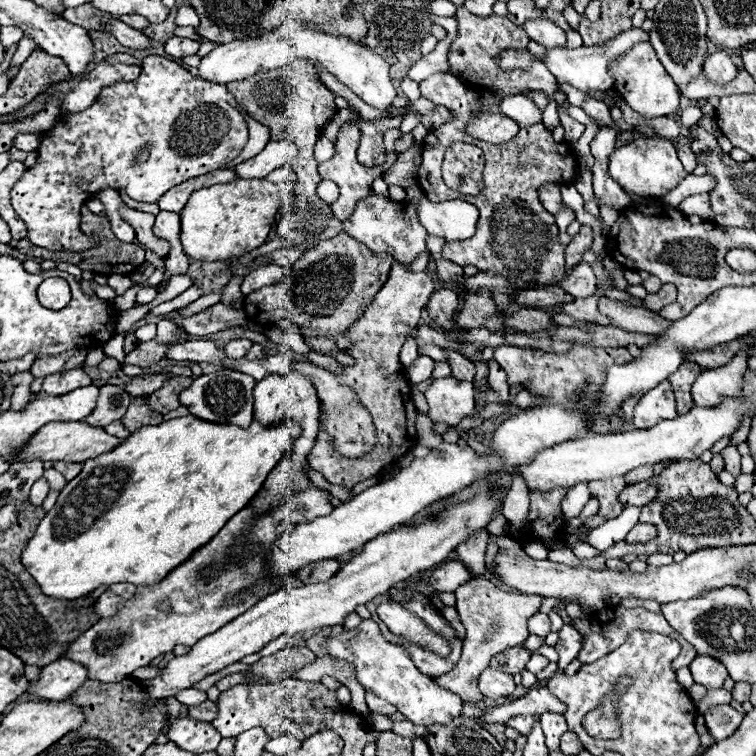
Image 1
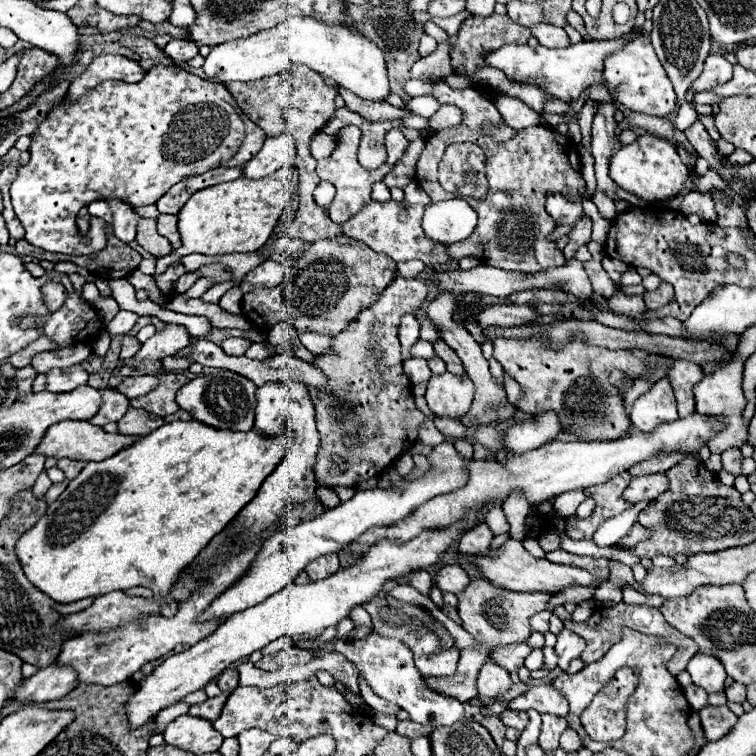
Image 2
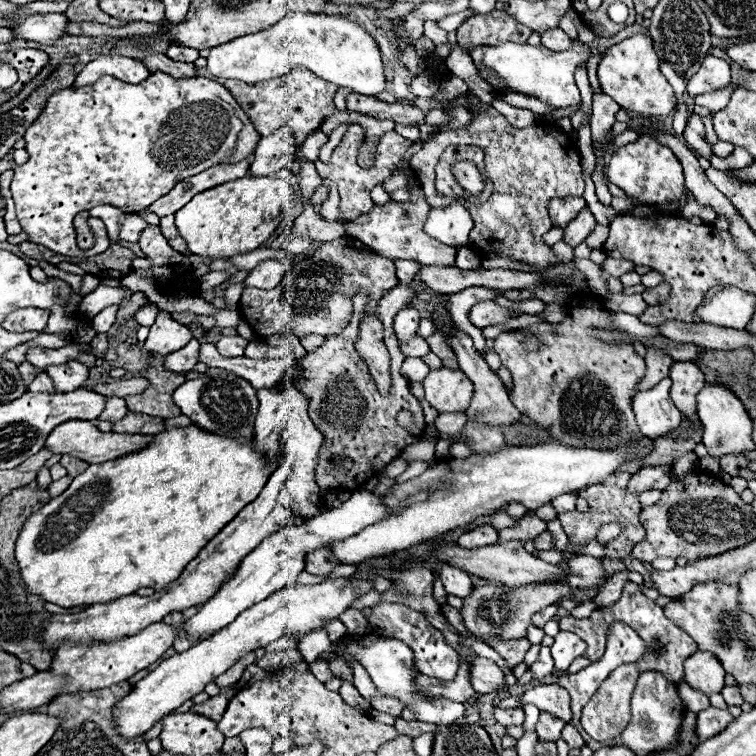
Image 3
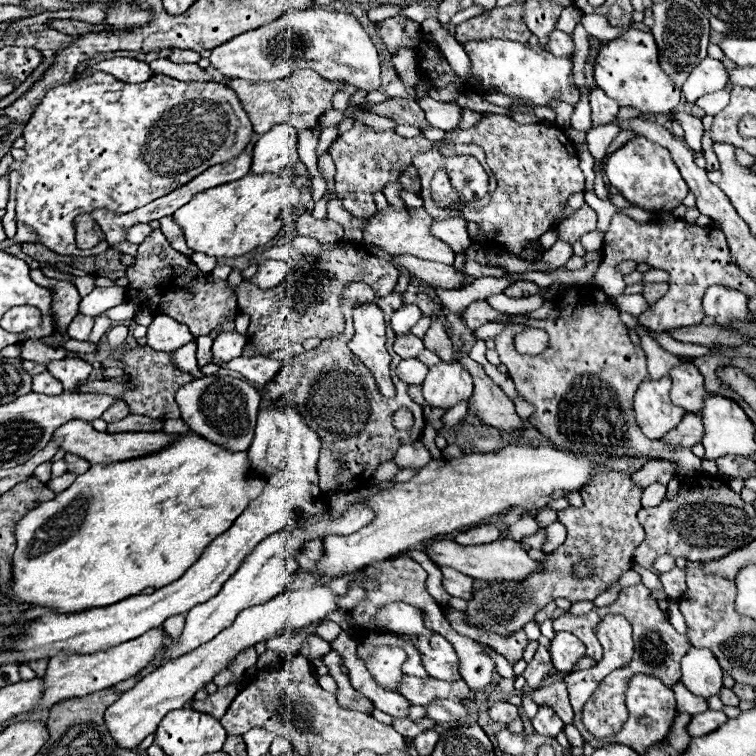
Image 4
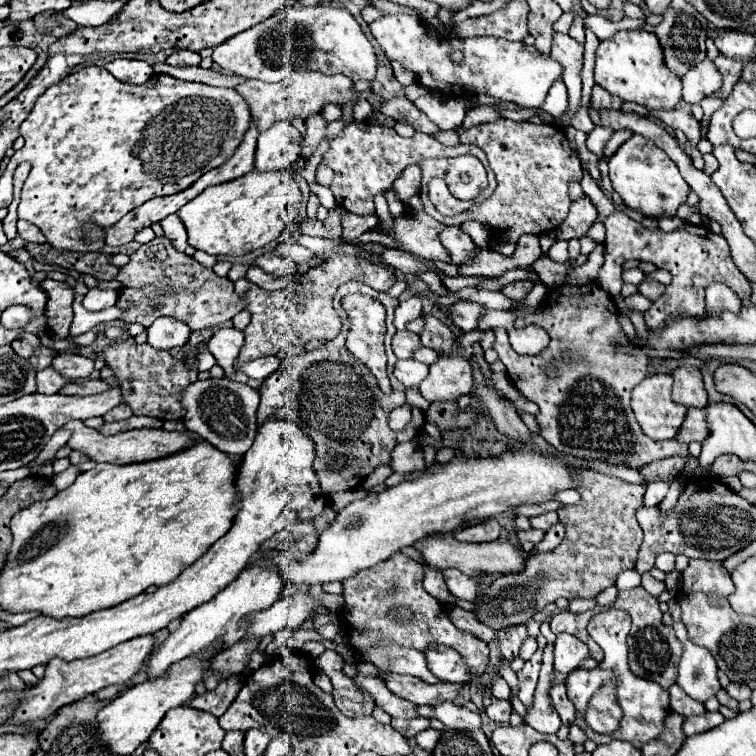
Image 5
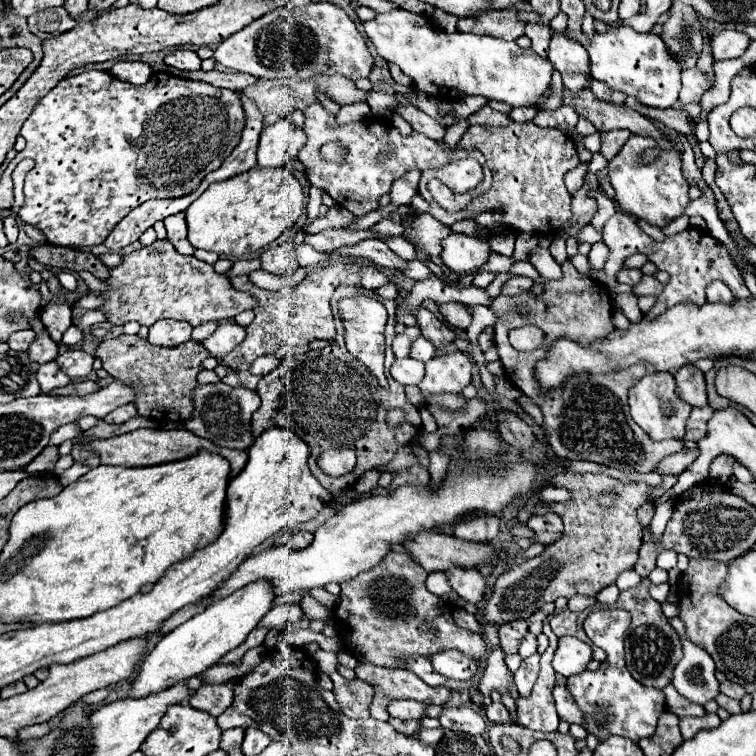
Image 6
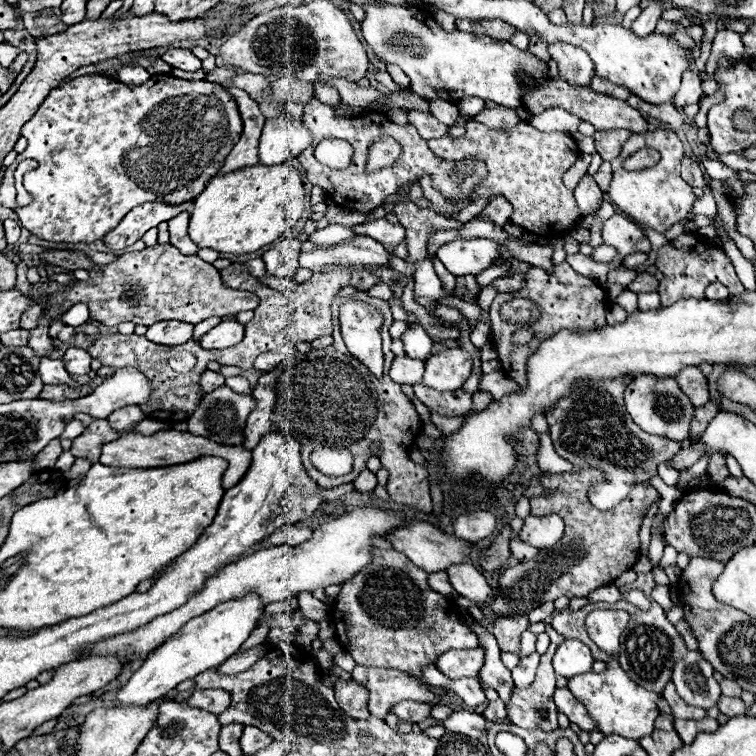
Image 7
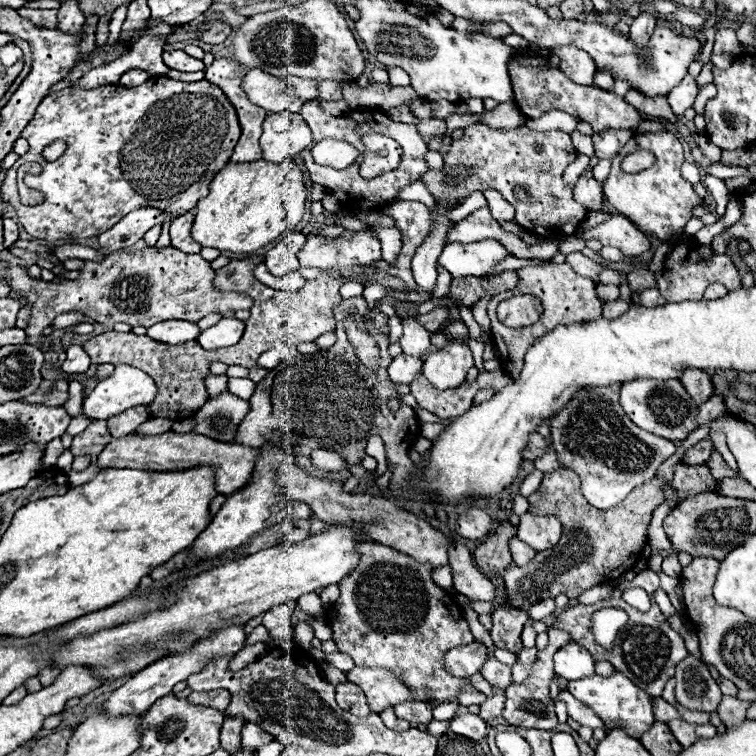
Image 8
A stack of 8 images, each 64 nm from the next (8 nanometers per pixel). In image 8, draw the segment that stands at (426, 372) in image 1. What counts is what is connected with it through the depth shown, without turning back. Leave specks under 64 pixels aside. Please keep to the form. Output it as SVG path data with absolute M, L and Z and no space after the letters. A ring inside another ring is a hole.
M408 354L396 356L388 366L388 374L394 384L410 384L420 374L420 370L422 370L422 360Z

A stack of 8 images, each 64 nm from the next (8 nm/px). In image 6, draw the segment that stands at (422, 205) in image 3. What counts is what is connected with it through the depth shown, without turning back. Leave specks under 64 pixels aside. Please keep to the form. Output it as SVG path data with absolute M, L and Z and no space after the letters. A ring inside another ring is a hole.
M422 214L416 218L416 222L404 224L406 226L406 240L418 244L422 250L426 250L430 256L440 256L442 252L442 238L448 238L448 226L436 222L430 214Z

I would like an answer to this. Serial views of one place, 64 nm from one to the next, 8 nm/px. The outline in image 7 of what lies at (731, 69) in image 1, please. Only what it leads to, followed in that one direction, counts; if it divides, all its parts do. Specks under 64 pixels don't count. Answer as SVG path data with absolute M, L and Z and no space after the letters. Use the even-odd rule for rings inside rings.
M686 70L686 74L682 76L682 86L680 86L680 90L676 92L676 96L672 98L672 104L674 104L676 108L684 108L684 106L688 106L688 104L696 104L696 102L700 100L700 96L702 96L700 84L702 84L702 82L700 82L698 74Z

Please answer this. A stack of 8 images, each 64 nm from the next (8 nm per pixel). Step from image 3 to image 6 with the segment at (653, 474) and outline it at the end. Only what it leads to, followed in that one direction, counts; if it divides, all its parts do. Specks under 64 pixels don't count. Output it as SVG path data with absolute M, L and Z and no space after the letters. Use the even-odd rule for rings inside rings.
M682 448L680 452L664 458L664 460L656 466L654 472L658 472L658 474L678 474L680 470L686 470L686 468L698 458L698 454L700 454L698 448L694 448L694 450Z

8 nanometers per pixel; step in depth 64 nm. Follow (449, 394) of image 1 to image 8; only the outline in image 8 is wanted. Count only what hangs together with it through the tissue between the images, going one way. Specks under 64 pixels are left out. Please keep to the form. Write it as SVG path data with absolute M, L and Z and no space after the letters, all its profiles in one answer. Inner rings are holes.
M450 340L448 346L426 354L424 358L424 376L432 382L438 390L448 390L462 380L466 380L468 368L474 366L472 352L466 342L462 340Z

